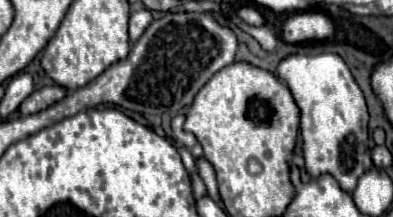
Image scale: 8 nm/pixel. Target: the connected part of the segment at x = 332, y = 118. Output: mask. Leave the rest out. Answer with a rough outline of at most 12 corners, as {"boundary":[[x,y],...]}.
{"boundary":[[338,54],[278,64],[308,174],[346,192],[372,168],[368,106]]}

